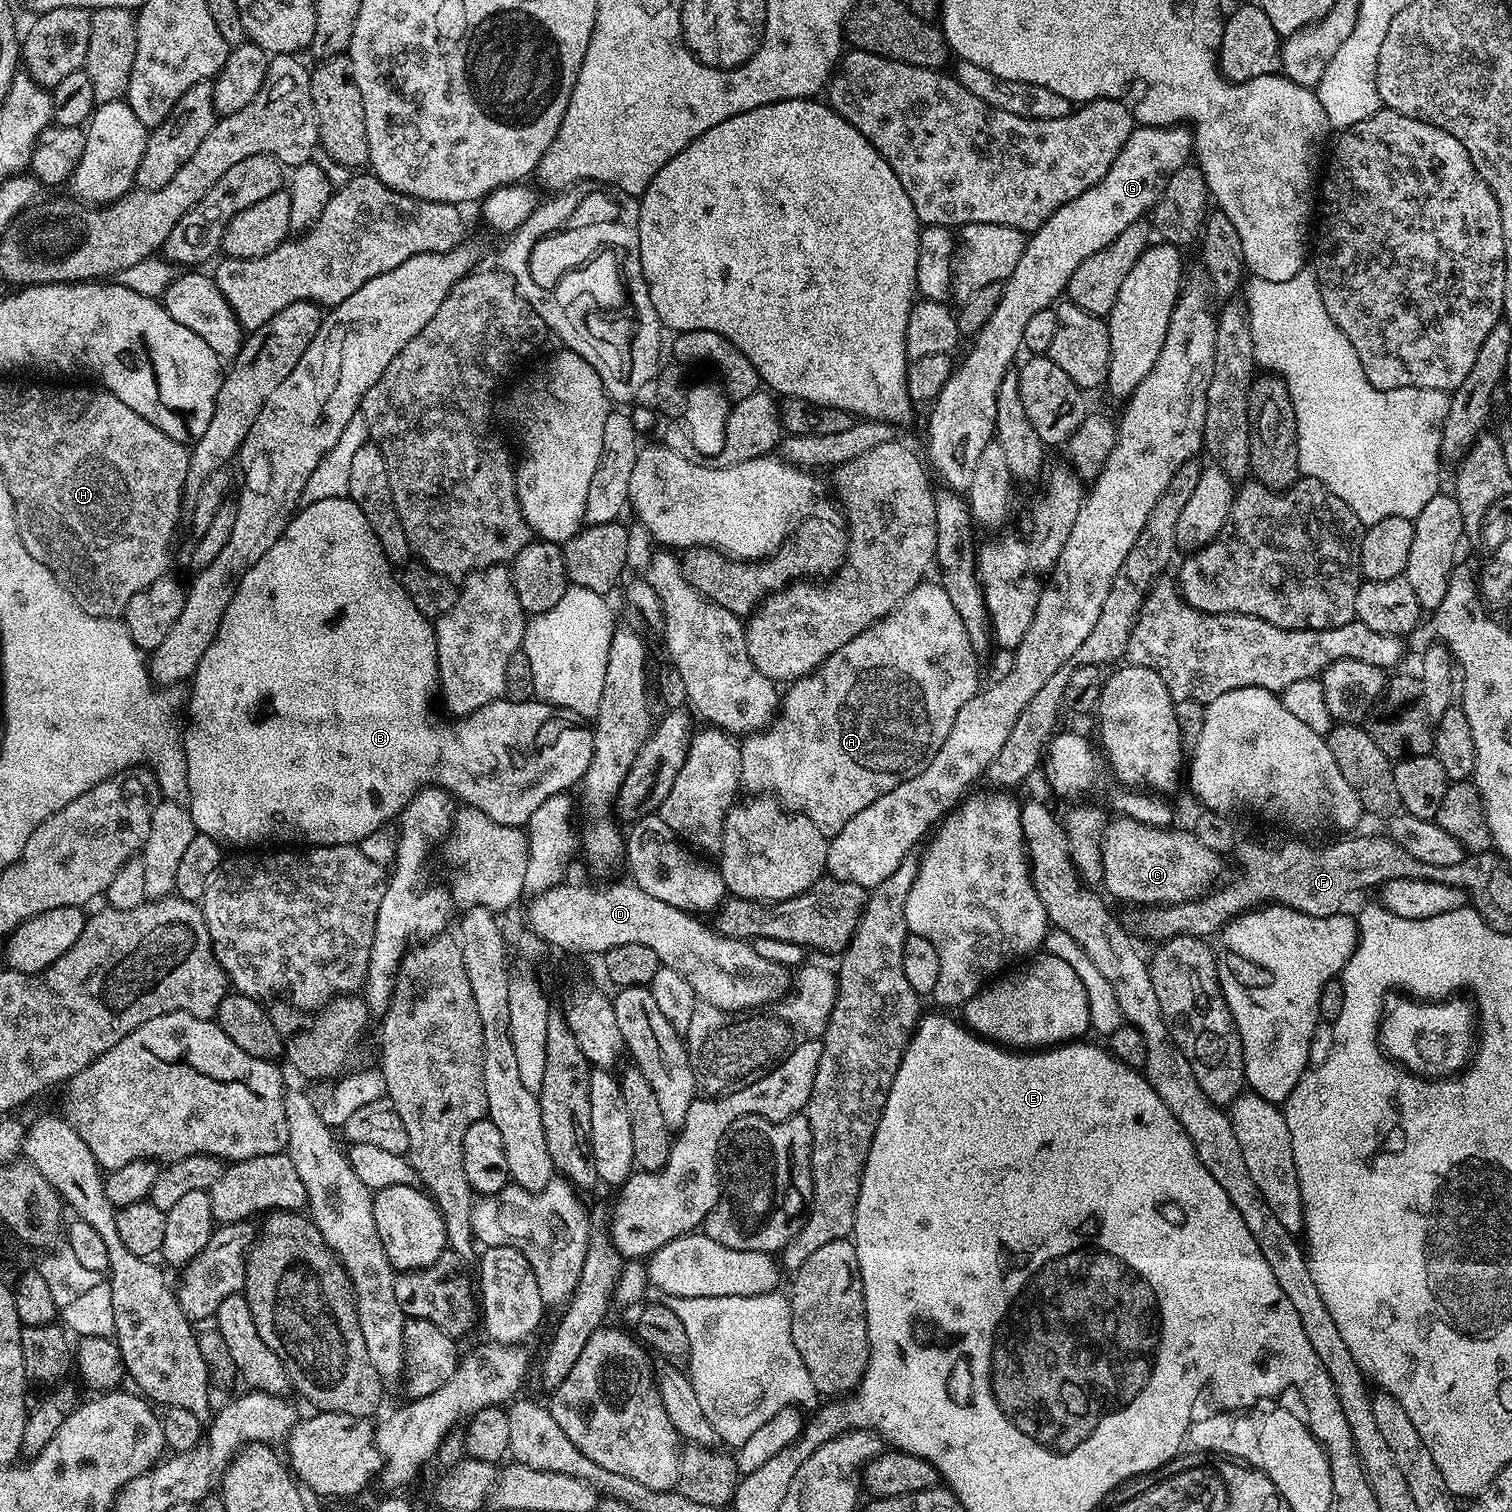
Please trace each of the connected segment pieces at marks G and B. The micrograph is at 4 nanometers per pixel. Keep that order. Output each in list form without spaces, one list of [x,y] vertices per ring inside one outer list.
[[[1141,124],[1133,127],[1130,138],[1126,138],[1126,146],[1122,146],[1122,150],[1118,150],[1118,158],[1114,158],[1114,166],[1110,166],[1110,170],[1106,170],[1106,178],[1102,178],[1102,182],[1098,182],[1094,186],[1090,186],[1090,190],[1086,190],[1086,194],[1082,194],[1078,198],[1074,198],[1070,202],[1066,202],[1058,210],[1054,210],[1054,214],[1050,214],[1050,218],[1046,218],[1046,222],[1042,227],[1037,228],[1035,232],[1027,237],[1027,244],[1022,258],[1018,261],[1018,266],[1008,280],[1004,281],[1000,289],[1000,301],[994,310],[994,314],[990,314],[990,319],[986,321],[986,326],[982,326],[982,330],[971,341],[972,349],[965,356],[964,361],[959,361],[956,367],[953,367],[950,378],[946,382],[946,386],[942,386],[942,390],[938,394],[938,398],[933,400],[930,405],[932,413],[928,416],[928,456],[927,463],[930,465],[931,471],[941,476],[945,480],[947,487],[952,490],[967,490],[970,481],[974,479],[974,466],[978,466],[978,457],[982,454],[982,450],[991,443],[996,430],[996,402],[998,400],[998,386],[1002,384],[1002,378],[1012,367],[1012,359],[1024,348],[1024,339],[1022,334],[1026,330],[1029,319],[1033,314],[1038,314],[1038,310],[1046,310],[1053,307],[1059,296],[1065,295],[1068,279],[1070,274],[1074,274],[1074,270],[1078,270],[1078,266],[1082,266],[1082,262],[1086,262],[1086,258],[1090,258],[1090,254],[1098,254],[1098,250],[1102,250],[1106,246],[1110,246],[1110,242],[1114,242],[1114,238],[1118,238],[1118,234],[1122,234],[1122,230],[1126,230],[1126,226],[1130,226],[1138,220],[1144,220],[1152,211],[1152,207],[1158,202],[1158,198],[1162,194],[1162,190],[1166,190],[1166,182],[1170,182],[1170,177],[1174,174],[1174,170],[1182,170],[1184,164],[1189,163],[1194,156],[1194,132],[1191,127],[1182,124],[1173,124],[1171,128],[1155,128],[1154,126],[1146,126]]]
[[[347,496],[322,498],[322,502],[303,505],[293,515],[292,521],[288,523],[286,530],[278,538],[278,542],[274,542],[274,546],[270,546],[270,550],[266,550],[266,554],[262,554],[262,558],[258,558],[258,562],[254,562],[254,566],[250,566],[250,570],[246,570],[234,598],[230,598],[230,606],[226,606],[226,614],[222,614],[222,626],[218,626],[218,634],[214,638],[214,642],[210,642],[206,654],[202,654],[202,662],[198,662],[196,673],[190,677],[192,696],[190,692],[186,700],[186,727],[184,728],[184,757],[188,767],[186,807],[193,818],[193,824],[199,835],[214,838],[216,843],[221,846],[227,846],[227,844],[268,844],[264,846],[359,845],[360,840],[366,838],[366,834],[378,830],[383,824],[395,821],[401,810],[415,798],[416,793],[429,786],[445,788],[461,805],[482,810],[482,814],[486,814],[486,818],[490,818],[502,826],[518,828],[527,825],[530,814],[534,814],[534,810],[538,810],[538,806],[542,806],[542,802],[546,802],[548,798],[554,798],[554,794],[572,790],[575,784],[577,787],[583,781],[586,770],[590,766],[590,758],[594,754],[594,738],[592,737],[589,721],[582,719],[577,712],[572,712],[568,708],[555,708],[553,704],[545,704],[535,698],[526,702],[514,702],[507,698],[501,698],[474,710],[468,716],[453,719],[451,722],[447,719],[444,719],[445,721],[439,720],[432,713],[432,699],[434,701],[437,699],[440,682],[436,630],[433,621],[426,619],[418,610],[418,606],[414,606],[414,602],[406,594],[403,583],[398,579],[397,573],[395,576],[392,572],[395,572],[393,565],[389,564],[386,554],[382,554],[382,546],[378,546],[378,538],[374,538],[374,530],[370,530],[370,522],[366,522],[366,514],[362,514],[362,510],[358,510],[356,503],[349,500]]]

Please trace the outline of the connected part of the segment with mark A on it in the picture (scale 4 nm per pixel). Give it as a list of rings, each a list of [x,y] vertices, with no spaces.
[[[921,582],[917,588],[910,590],[906,598],[896,607],[889,616],[883,618],[872,627],[867,628],[862,634],[858,634],[850,642],[839,648],[830,658],[826,658],[820,667],[816,668],[809,676],[795,681],[787,693],[783,693],[779,709],[772,717],[771,724],[767,728],[753,732],[751,736],[743,737],[740,744],[740,783],[752,794],[771,794],[779,799],[781,805],[789,812],[802,812],[814,826],[818,826],[825,834],[835,834],[858,810],[866,810],[870,802],[882,798],[894,786],[906,782],[917,776],[934,758],[934,754],[946,742],[946,734],[950,734],[950,726],[954,726],[954,718],[970,698],[980,691],[982,681],[976,673],[977,653],[972,651],[970,638],[966,638],[966,626],[962,626],[962,618],[958,618],[958,610],[950,606],[950,598],[946,598],[946,590],[938,582]]]

